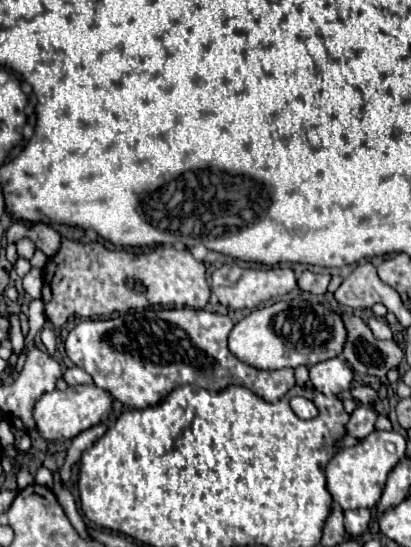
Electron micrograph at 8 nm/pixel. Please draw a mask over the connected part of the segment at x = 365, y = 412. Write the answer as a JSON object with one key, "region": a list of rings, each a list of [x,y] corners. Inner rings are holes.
{"region":[[[358,404],[358,408],[352,412],[350,422],[346,426],[348,434],[354,436],[354,438],[366,438],[374,430],[376,418],[378,418],[378,414],[372,408],[366,408],[366,406]]]}

